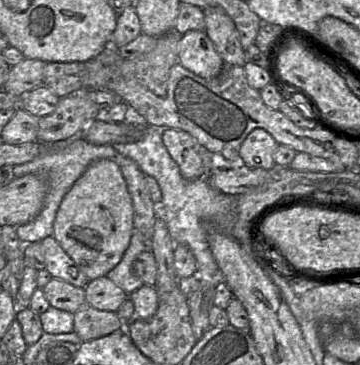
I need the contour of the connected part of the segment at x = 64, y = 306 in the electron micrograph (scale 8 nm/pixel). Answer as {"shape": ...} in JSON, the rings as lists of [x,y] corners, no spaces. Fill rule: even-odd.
{"shape":[[[52,277],[42,288],[50,306],[75,313],[86,303],[85,289]]]}

